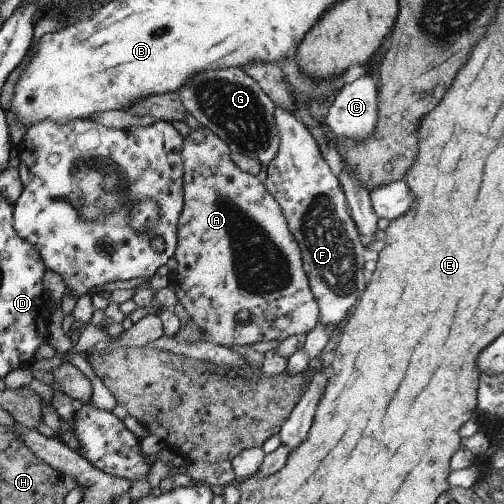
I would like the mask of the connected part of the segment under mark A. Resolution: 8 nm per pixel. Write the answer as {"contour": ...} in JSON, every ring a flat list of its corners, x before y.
{"contour":[[205,127,182,138,182,211,176,224,177,267,173,294,185,308,188,318,201,328,201,340,224,347,252,345,301,336,317,324,319,311,302,269,297,242,287,228,277,201,255,176,242,172,229,159,230,150,223,140]]}

